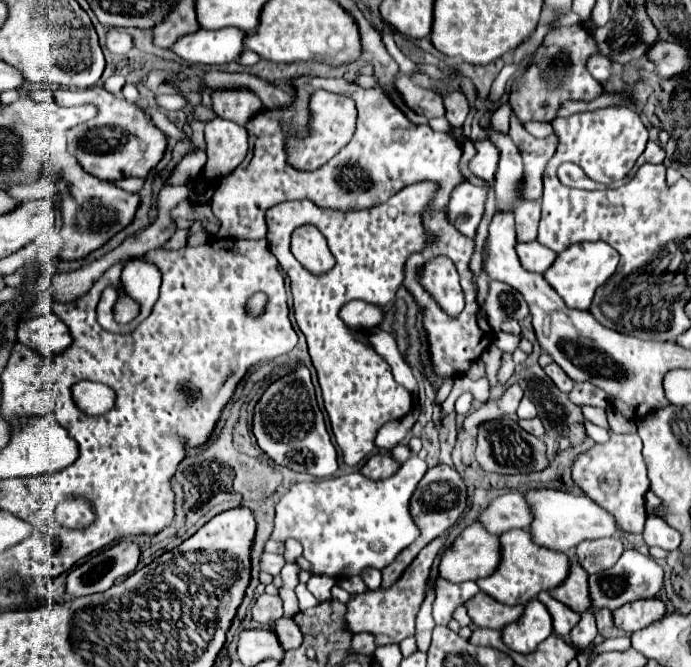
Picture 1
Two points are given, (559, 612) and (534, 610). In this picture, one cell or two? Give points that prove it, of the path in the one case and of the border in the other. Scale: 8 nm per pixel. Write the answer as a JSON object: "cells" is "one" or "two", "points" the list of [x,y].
{"cells":"two","points":[[537,598],[539,601],[543,602],[543,605],[546,605],[547,611],[551,614],[554,632]]}

